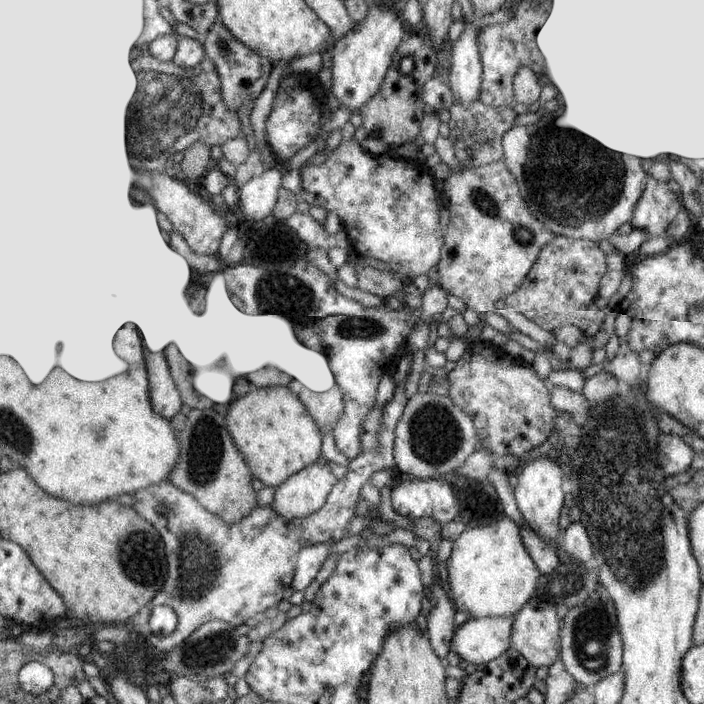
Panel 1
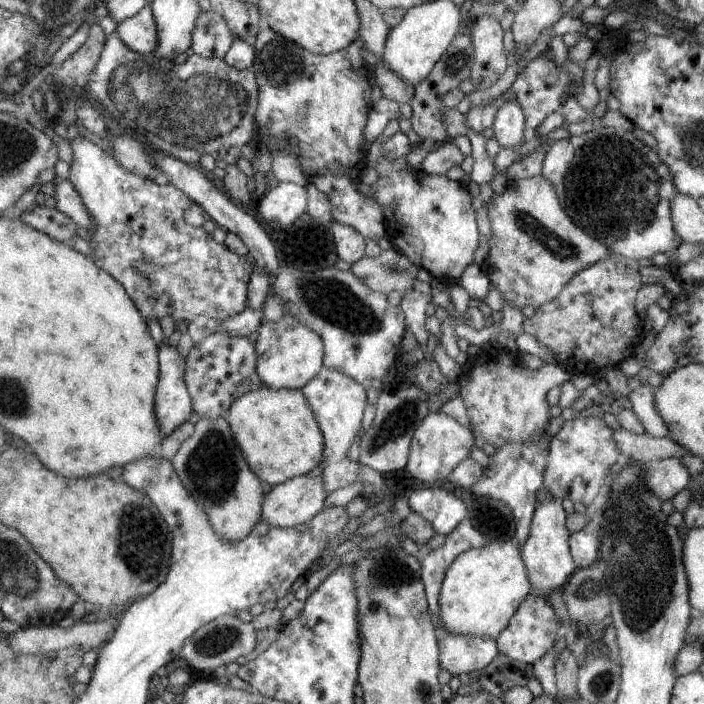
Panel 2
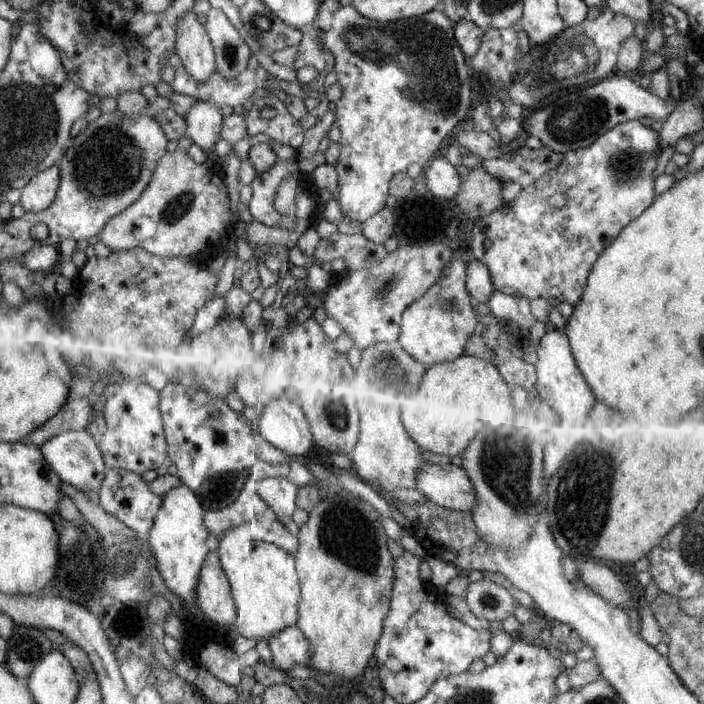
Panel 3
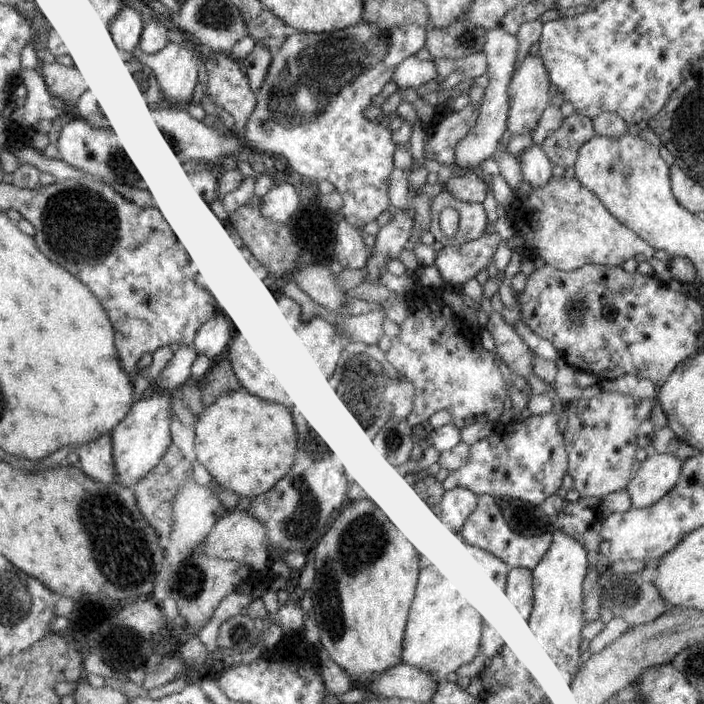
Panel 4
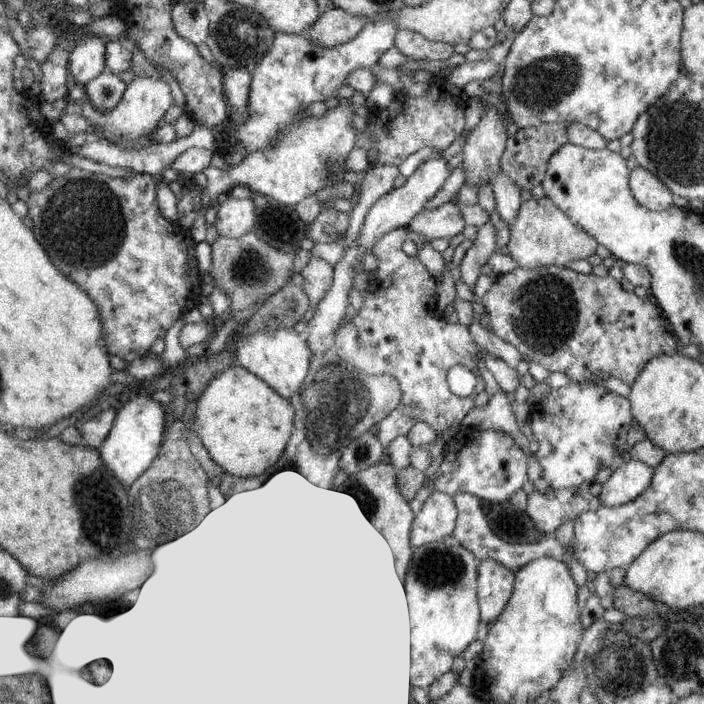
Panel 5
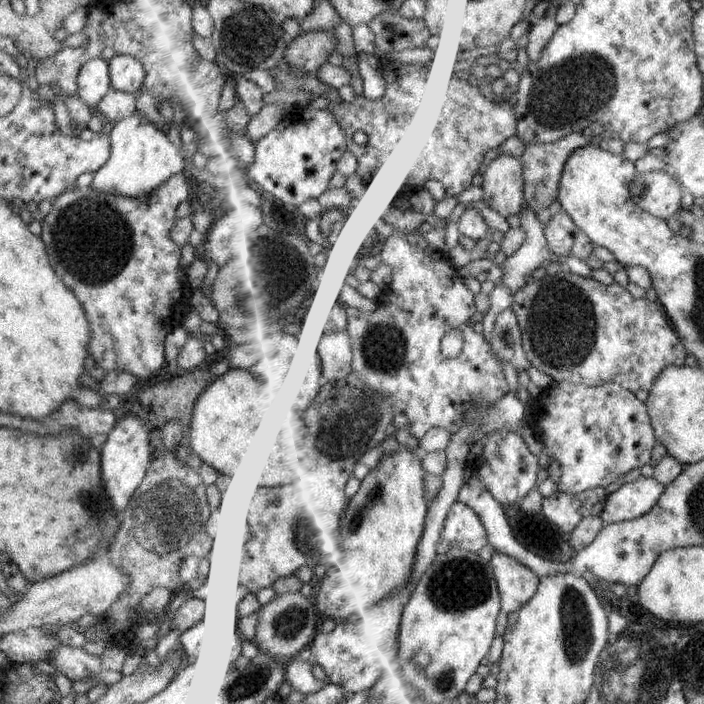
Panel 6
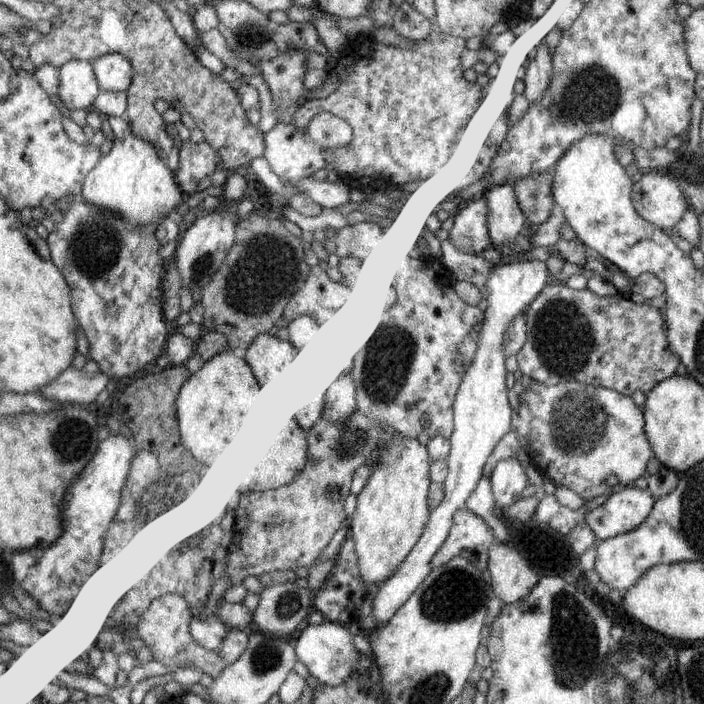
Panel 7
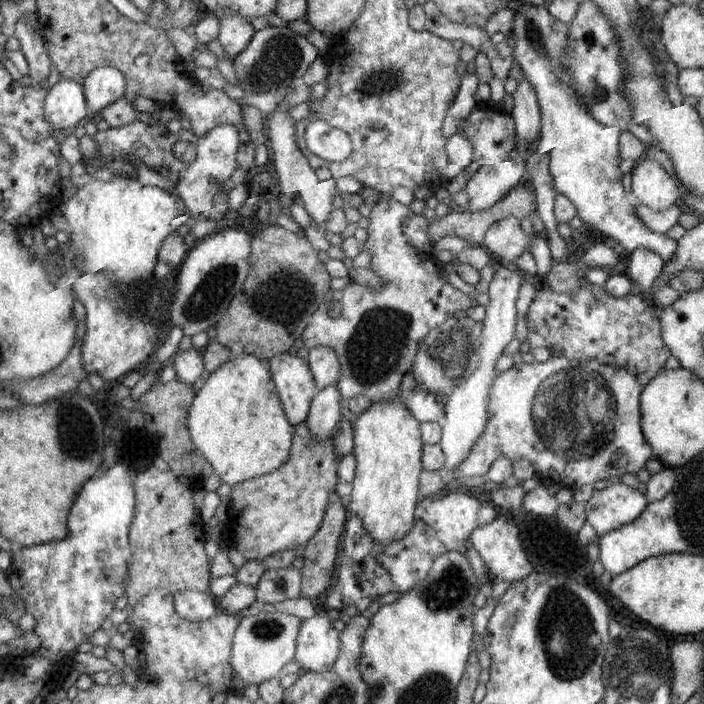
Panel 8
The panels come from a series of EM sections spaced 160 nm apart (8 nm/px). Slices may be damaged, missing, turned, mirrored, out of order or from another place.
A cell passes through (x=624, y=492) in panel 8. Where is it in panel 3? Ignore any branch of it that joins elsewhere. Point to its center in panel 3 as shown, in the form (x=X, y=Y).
(x=74, y=456)

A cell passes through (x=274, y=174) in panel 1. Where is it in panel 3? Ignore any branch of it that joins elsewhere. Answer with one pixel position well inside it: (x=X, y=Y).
(x=443, y=181)

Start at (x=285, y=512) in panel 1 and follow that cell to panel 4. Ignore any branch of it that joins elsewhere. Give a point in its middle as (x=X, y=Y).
(x=239, y=537)

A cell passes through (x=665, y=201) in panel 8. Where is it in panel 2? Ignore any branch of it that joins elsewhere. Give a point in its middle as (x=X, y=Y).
(x=689, y=223)

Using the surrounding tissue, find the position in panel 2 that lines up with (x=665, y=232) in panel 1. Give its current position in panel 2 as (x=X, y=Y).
(x=703, y=252)

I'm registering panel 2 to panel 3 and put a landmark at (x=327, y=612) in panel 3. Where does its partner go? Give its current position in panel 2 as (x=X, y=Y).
(x=402, y=633)

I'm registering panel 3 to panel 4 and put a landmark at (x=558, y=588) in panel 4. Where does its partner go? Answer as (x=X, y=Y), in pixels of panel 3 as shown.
(x=180, y=564)

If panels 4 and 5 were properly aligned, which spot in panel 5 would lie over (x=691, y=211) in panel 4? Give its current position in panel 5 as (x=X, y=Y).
(x=658, y=215)

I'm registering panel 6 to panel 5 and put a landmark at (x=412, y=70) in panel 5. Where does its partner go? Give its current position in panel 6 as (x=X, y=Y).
(x=417, y=69)

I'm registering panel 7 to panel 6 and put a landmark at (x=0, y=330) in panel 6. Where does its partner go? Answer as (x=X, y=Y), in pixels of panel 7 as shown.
(x=6, y=327)

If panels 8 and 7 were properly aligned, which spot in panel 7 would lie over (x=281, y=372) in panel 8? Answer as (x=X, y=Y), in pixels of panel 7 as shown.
(x=258, y=362)

